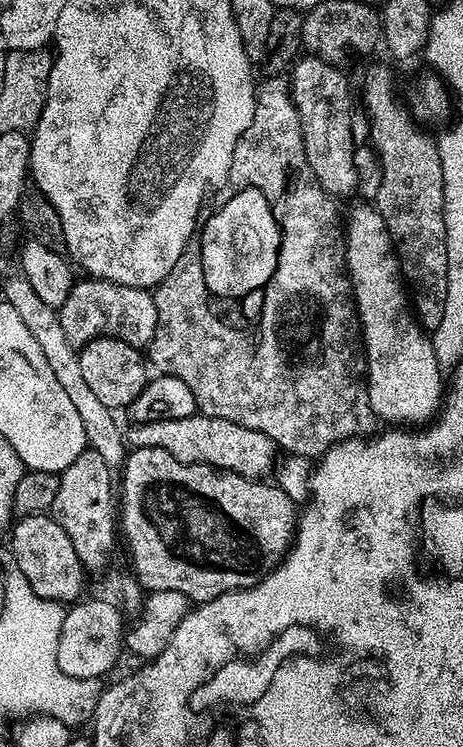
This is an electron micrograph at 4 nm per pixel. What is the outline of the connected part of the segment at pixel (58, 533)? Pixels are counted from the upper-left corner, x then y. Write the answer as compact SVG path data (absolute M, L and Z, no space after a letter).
M51 515L21 516L10 528L10 551L14 566L26 574L26 582L34 586L34 590L42 598L61 602L76 602L85 595L84 576L86 569L74 554L74 542L58 526L58 522Z

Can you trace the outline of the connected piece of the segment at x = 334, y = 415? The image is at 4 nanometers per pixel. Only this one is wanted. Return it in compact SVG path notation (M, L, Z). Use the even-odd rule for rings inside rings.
M296 160L294 180L288 182L286 186L292 186L292 190L298 190L298 192L294 192L294 196L290 198L290 214L286 214L290 216L290 230L286 232L286 242L283 238L279 238L279 258L274 264L274 272L261 285L256 284L256 288L248 288L248 292L216 292L216 288L208 284L208 272L206 272L206 292L196 292L196 290L188 290L182 276L173 272L166 274L164 281L156 285L154 289L158 306L158 326L151 344L146 349L146 356L157 373L182 378L182 382L190 386L196 399L197 409L203 415L226 418L226 422L238 422L238 426L258 430L266 434L266 438L273 440L277 449L293 456L319 458L325 452L329 452L334 445L344 440L351 440L359 433L356 431L360 428L360 411L364 411L366 427L377 427L378 421L374 410L366 407L368 358L364 355L364 338L360 327L360 314L356 311L356 298L352 294L352 281L348 278L346 228L342 223L342 212L340 216L339 210L336 209L337 201L329 196L326 190L322 190L318 178L314 178L314 170L310 170L310 162L306 160ZM180 292L192 292L192 296L184 296L188 304L180 304Z

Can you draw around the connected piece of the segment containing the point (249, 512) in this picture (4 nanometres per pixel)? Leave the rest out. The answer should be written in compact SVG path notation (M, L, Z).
M157 448L131 449L127 453L122 475L124 475L124 481L121 484L119 481L118 484L118 528L122 533L123 543L124 540L128 543L128 556L132 559L133 570L136 571L134 579L141 589L148 592L178 590L178 594L186 594L189 602L203 602L218 598L227 592L253 588L258 582L265 580L284 561L288 549L292 546L298 523L298 508L275 483L242 478L242 474L234 474L230 470L222 470L209 464L183 464L178 462L178 458L166 454L166 450Z

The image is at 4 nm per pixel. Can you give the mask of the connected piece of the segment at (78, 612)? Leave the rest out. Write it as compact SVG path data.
M84 598L73 603L64 613L62 634L58 638L58 666L62 670L62 674L66 674L70 678L100 680L115 666L116 659L120 656L120 648L122 652L125 647L126 623L124 624L123 618L120 617L121 609L119 607L116 609L110 601L88 599Z

